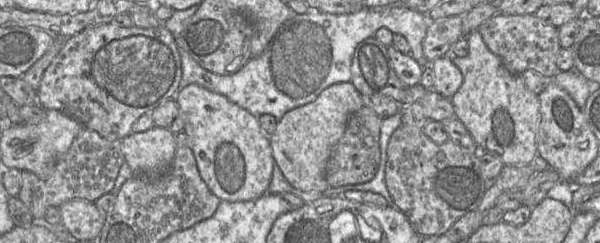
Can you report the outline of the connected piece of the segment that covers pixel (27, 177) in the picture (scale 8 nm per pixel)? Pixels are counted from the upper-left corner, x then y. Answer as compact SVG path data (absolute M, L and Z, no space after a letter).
M83 128L48 178L41 179L32 172L21 171L22 185L17 197L30 210L35 220L44 218L48 207L60 207L72 199L94 202L112 190L123 162L121 140L108 140L96 131Z

